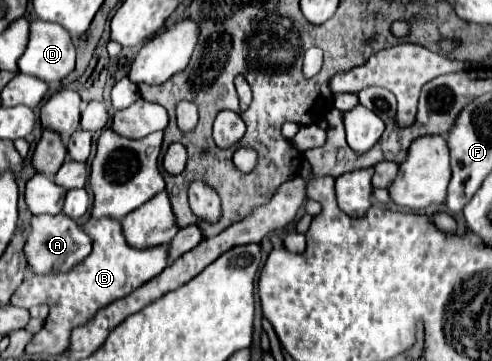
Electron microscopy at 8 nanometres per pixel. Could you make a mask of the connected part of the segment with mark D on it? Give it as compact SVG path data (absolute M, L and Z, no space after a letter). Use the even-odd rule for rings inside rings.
M33 21L25 53L19 57L21 73L35 75L47 83L61 81L75 69L75 47L71 35L59 23Z

